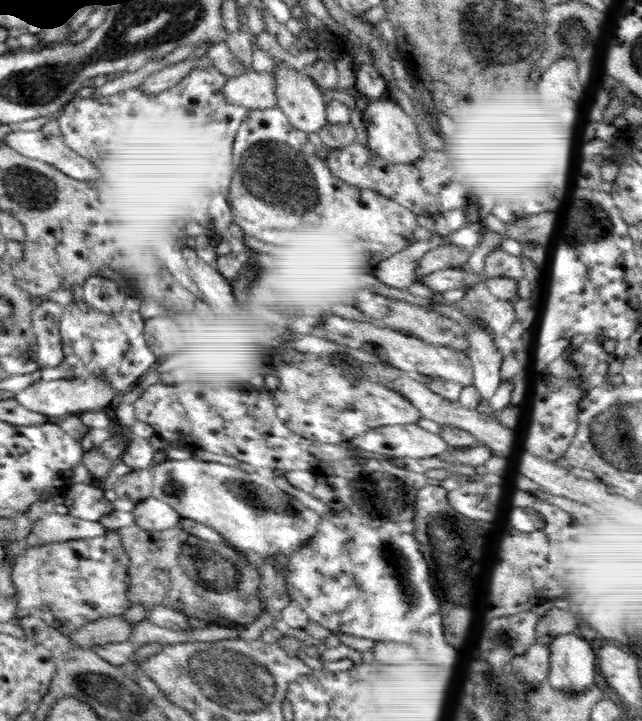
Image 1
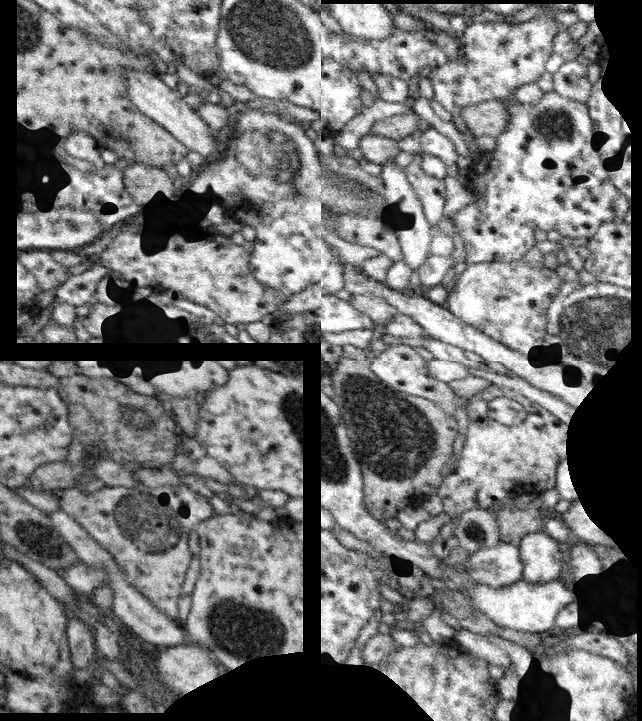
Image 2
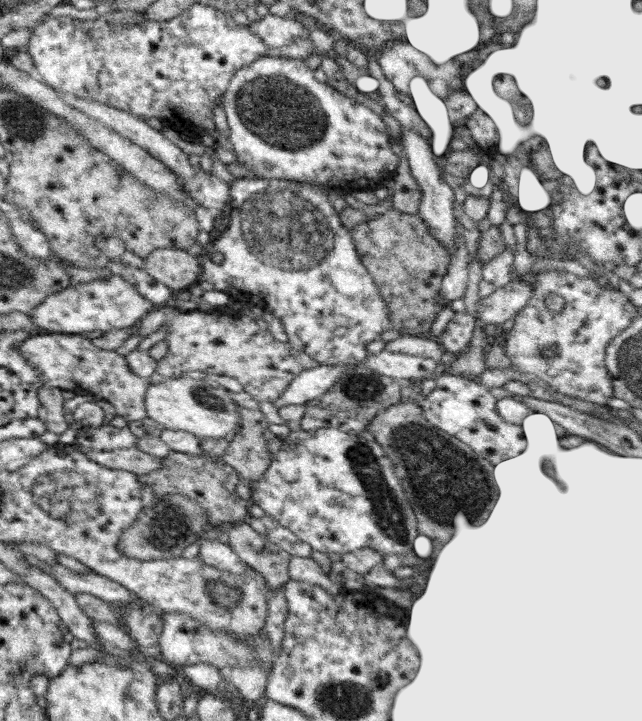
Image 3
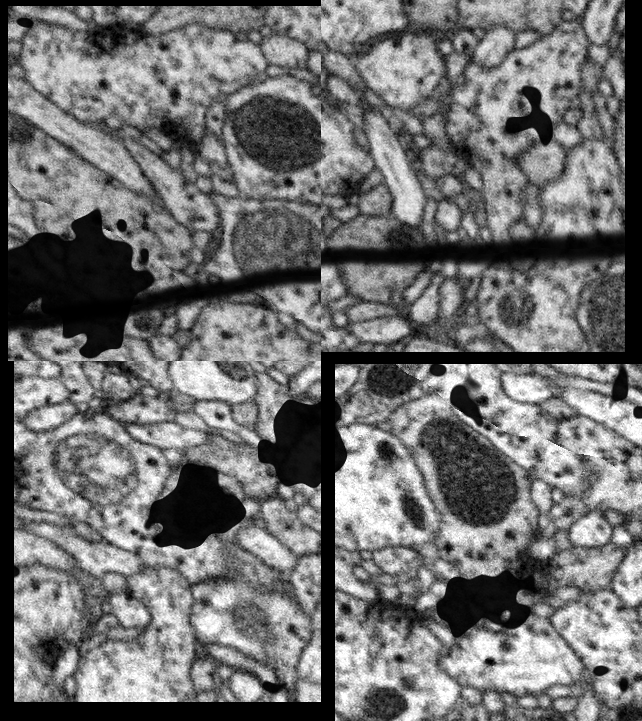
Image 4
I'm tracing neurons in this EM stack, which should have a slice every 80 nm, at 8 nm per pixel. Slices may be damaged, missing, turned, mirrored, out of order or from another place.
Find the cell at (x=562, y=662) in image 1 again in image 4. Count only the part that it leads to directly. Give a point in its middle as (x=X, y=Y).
(x=634, y=581)

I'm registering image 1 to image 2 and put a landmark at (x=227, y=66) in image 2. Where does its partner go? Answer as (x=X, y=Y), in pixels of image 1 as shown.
(x=235, y=212)

